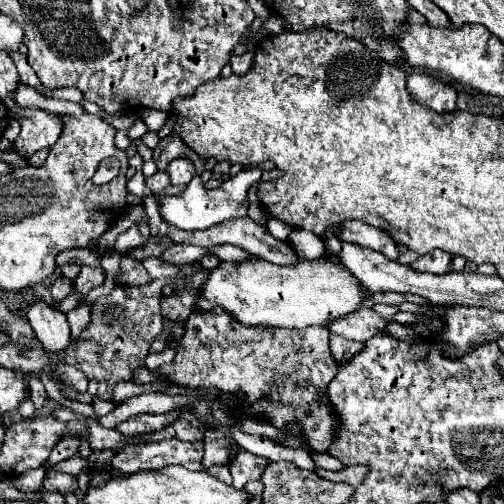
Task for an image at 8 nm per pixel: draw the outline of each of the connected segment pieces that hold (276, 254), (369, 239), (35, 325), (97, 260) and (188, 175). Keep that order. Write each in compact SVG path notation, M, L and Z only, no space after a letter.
M251 218L249 220L233 220L231 224L217 224L215 228L209 228L205 232L187 232L187 230L181 230L181 228L175 228L175 226L169 226L169 238L175 242L175 244L195 244L195 246L205 246L205 248L211 248L211 246L219 246L219 244L235 244L239 248L245 248L249 250L251 254L255 256L261 256L263 260L267 262L273 262L273 264L295 264L297 260L297 254L289 248L287 242L279 242L277 238L273 238L267 228L255 224Z
M349 220L341 224L341 232L339 238L345 242L353 242L371 250L377 250L381 254L385 254L391 260L399 258L399 248L397 242L381 228L369 226L363 220Z
M35 298L29 304L27 318L29 318L31 328L35 330L37 340L43 344L45 350L59 352L59 350L67 348L71 330L69 330L69 322L67 322L65 314L59 314L55 308L51 308L43 300Z
M67 250L63 254L59 254L57 258L57 264L63 266L63 264L69 264L69 262L75 262L75 264L81 264L81 266L101 266L101 256L95 254L93 250Z
M175 158L167 166L167 174L171 176L171 184L189 184L195 176L195 166L189 158Z

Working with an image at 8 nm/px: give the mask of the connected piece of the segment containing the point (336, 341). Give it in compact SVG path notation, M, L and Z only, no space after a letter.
M331 334L331 354L335 356L335 360L341 364L343 360L349 360L355 352L363 350L363 344L361 342L355 342L355 340L349 340L349 338L343 338L339 334Z

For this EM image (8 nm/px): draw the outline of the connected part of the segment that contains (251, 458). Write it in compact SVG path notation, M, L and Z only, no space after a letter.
M239 448L233 462L231 462L231 466L229 466L231 476L233 476L233 486L243 488L249 480L261 478L267 462L269 462L267 458L255 456L255 454L247 452L245 448Z

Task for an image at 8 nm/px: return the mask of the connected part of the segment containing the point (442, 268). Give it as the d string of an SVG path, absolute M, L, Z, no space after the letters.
M433 250L433 252L429 252L429 254L419 256L411 266L413 266L417 272L447 274L447 272L449 272L449 266L451 266L451 260L453 260L451 254L441 252L441 250Z

